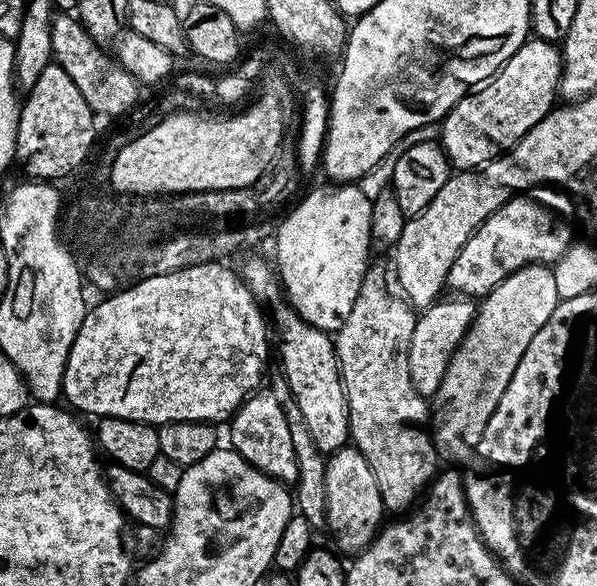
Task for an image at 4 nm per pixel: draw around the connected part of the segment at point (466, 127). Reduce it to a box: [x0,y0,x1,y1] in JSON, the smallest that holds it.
[439,37,561,170]

